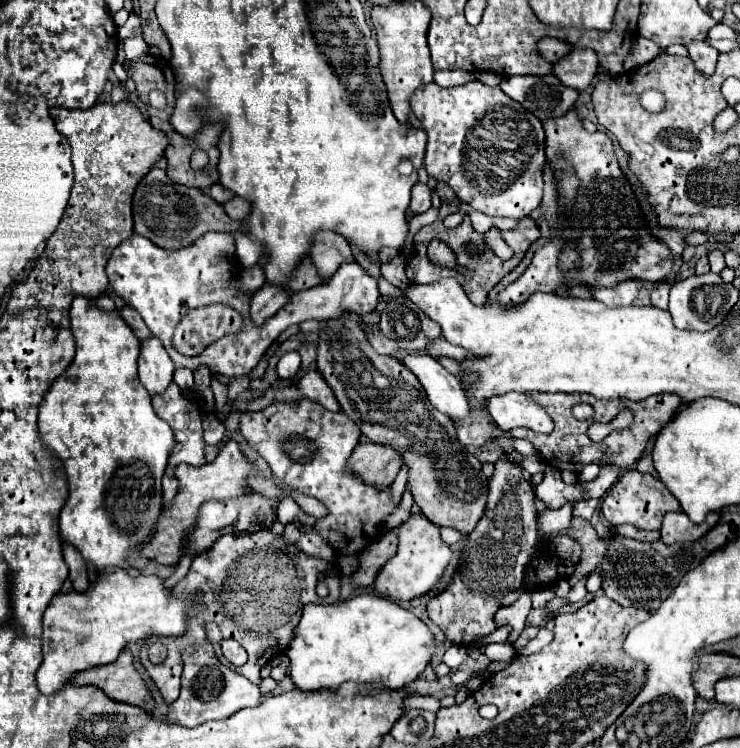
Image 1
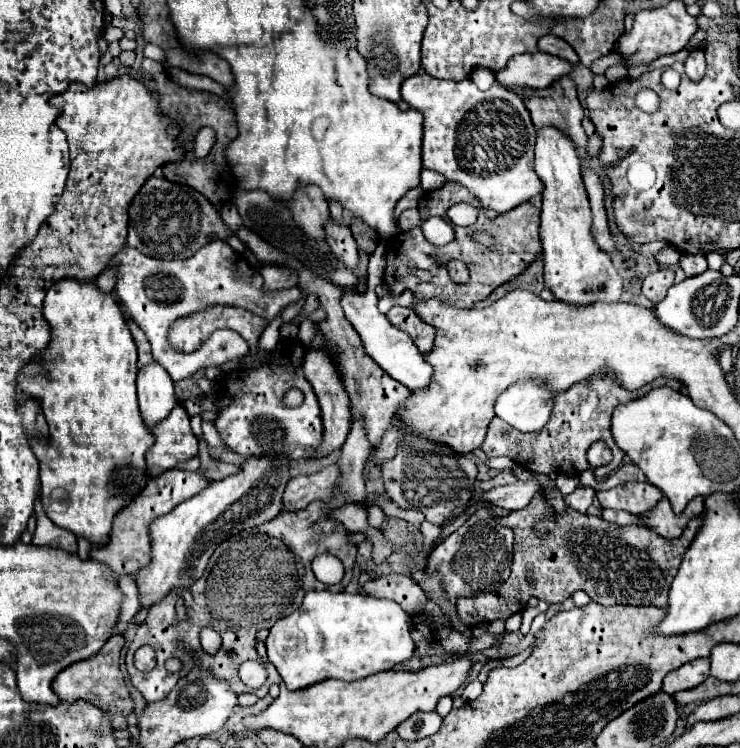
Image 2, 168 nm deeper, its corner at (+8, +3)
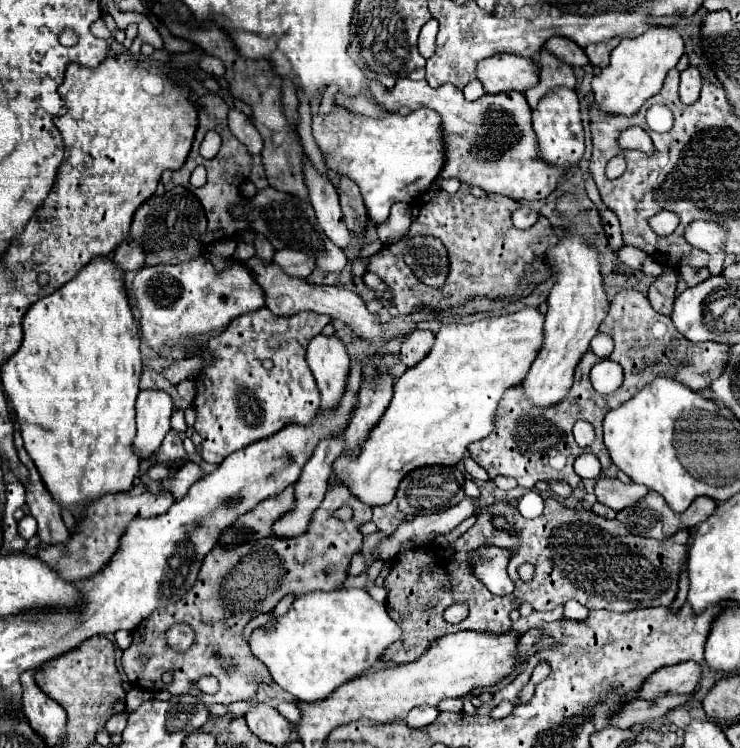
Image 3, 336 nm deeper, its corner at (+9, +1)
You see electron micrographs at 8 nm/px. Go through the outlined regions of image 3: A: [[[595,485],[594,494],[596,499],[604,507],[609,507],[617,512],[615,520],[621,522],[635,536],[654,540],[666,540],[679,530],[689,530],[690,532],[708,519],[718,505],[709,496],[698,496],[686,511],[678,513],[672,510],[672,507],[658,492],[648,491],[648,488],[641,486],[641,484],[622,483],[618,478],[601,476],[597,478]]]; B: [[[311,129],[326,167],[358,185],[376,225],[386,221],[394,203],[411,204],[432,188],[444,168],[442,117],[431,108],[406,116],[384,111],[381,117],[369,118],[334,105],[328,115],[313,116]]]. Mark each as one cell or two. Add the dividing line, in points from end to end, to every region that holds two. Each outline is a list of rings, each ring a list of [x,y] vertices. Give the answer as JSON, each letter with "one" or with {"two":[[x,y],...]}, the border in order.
{"A":{"two":[[649,491],[634,503],[623,507],[617,513]]},"B":"one"}

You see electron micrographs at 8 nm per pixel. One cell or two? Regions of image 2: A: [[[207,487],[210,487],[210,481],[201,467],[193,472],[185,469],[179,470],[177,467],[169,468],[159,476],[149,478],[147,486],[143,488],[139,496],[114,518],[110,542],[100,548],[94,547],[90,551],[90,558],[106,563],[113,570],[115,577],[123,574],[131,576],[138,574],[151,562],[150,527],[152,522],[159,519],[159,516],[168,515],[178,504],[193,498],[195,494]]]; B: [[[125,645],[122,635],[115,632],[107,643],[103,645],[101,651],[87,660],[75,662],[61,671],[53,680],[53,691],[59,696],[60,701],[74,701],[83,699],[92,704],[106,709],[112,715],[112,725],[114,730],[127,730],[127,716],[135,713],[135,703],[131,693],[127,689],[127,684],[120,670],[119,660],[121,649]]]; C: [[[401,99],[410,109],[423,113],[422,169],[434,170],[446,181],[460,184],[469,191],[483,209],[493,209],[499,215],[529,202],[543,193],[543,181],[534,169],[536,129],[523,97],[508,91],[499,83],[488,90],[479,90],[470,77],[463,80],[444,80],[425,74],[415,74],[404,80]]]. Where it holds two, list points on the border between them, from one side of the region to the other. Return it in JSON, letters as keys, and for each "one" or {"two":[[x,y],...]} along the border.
{"A":"one","B":"one","C":"one"}

